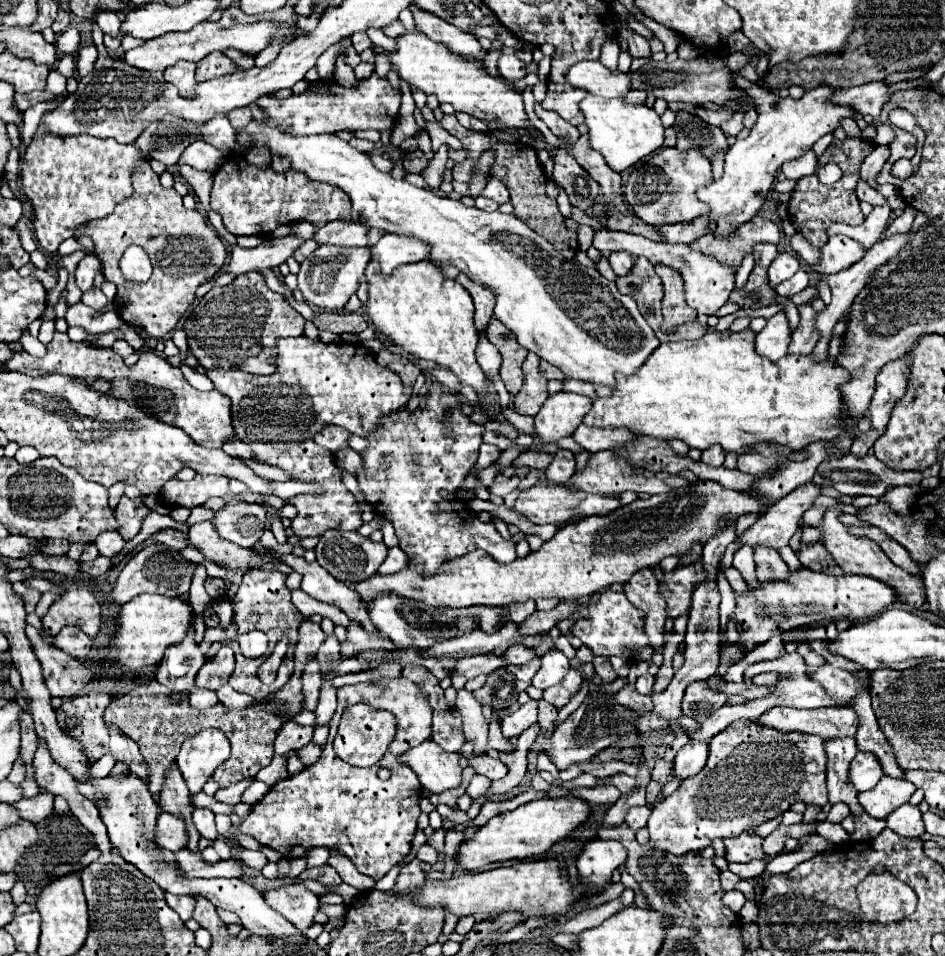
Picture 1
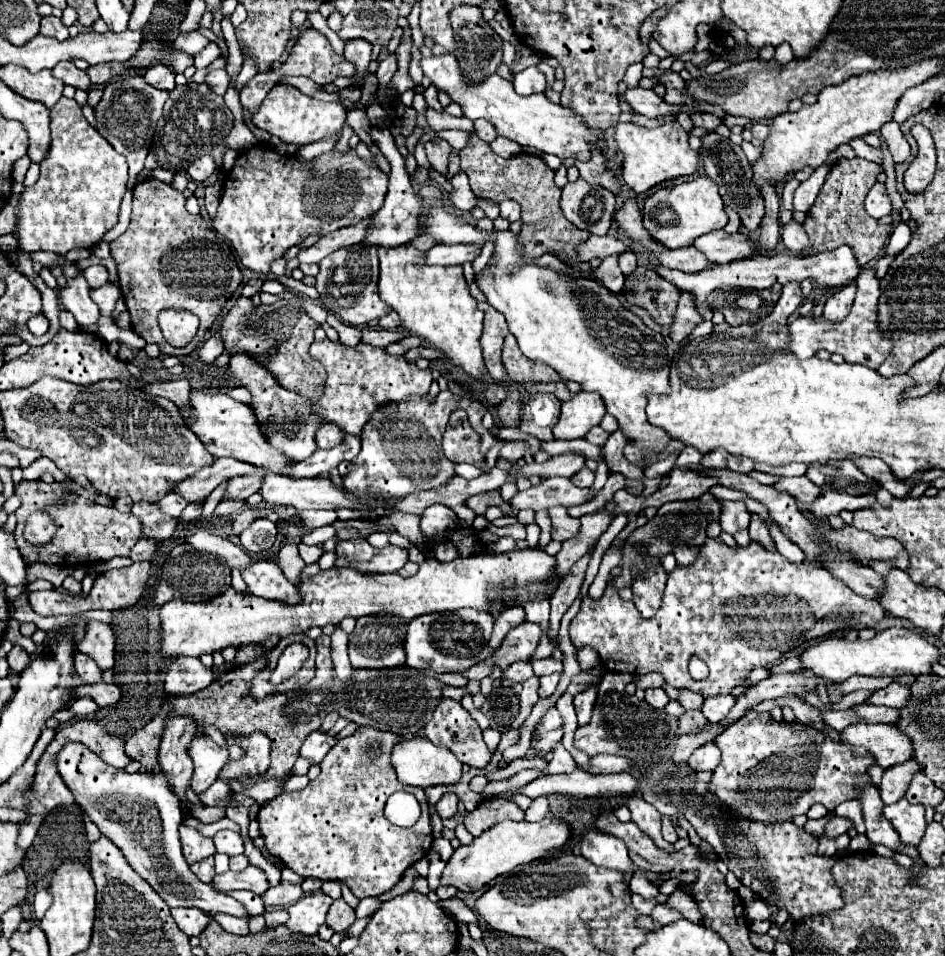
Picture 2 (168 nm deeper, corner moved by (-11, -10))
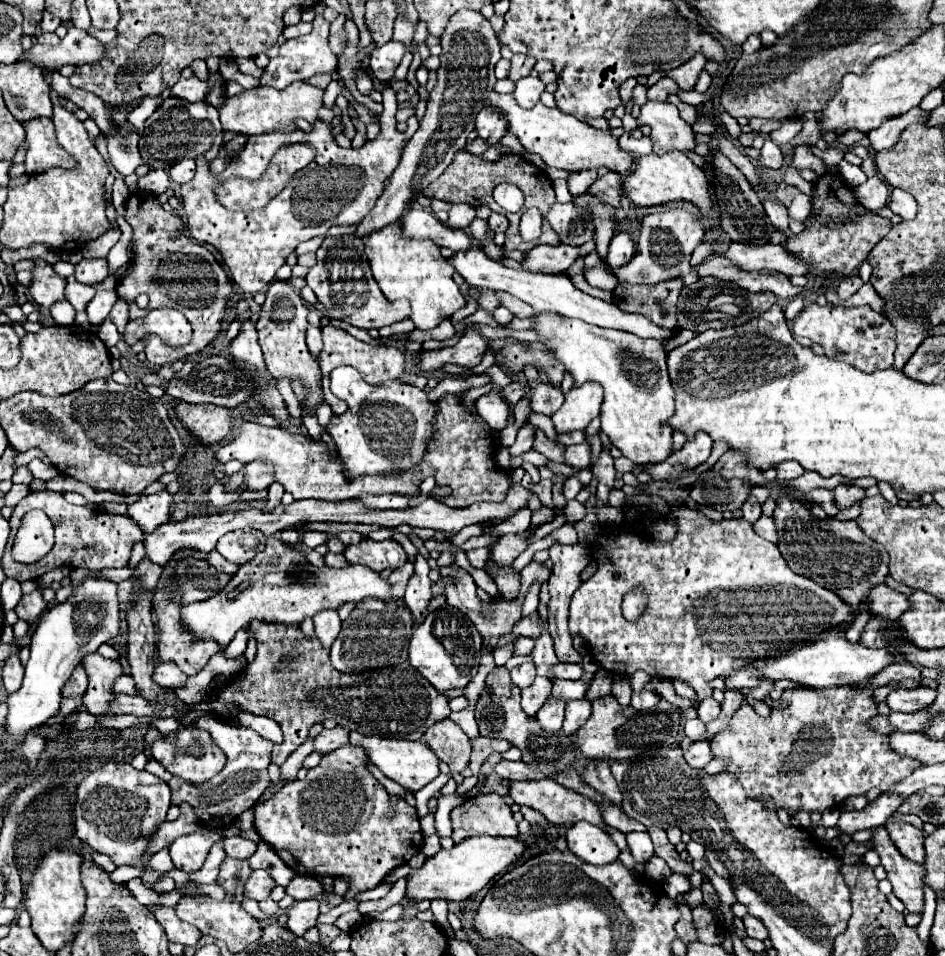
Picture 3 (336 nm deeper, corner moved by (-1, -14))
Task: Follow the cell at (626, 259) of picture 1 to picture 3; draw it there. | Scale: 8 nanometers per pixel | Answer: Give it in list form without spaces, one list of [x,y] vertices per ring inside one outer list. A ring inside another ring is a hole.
[[[619,232],[613,236],[609,244],[609,254],[607,254],[607,264],[611,268],[621,268],[625,266],[635,254],[635,244],[627,232]]]

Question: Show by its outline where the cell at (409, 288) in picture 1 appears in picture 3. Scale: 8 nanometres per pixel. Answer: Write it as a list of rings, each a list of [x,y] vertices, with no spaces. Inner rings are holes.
[[[393,222],[389,224],[389,228],[381,228],[381,232],[365,236],[363,242],[373,278],[379,284],[383,296],[389,302],[407,298],[411,304],[409,318],[413,320],[415,328],[431,330],[465,306],[465,298],[461,296],[459,286],[453,280],[455,268],[447,264],[447,260],[439,252],[439,246],[431,240],[405,240],[399,232],[397,222]]]

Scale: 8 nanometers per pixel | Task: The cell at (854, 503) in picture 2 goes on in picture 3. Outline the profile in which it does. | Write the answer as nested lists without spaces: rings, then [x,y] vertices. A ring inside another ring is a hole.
[[[837,486],[833,490],[833,496],[835,496],[837,508],[839,510],[847,510],[853,504],[857,504],[859,500],[865,498],[865,490],[863,488],[857,488],[857,486]]]

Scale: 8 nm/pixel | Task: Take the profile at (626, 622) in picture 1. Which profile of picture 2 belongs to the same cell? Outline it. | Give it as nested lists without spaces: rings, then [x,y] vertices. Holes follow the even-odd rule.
[[[707,538],[691,566],[675,566],[675,570],[669,572],[663,604],[653,618],[641,618],[633,602],[621,600],[617,588],[607,586],[599,600],[593,600],[591,596],[583,598],[581,610],[573,618],[569,632],[575,648],[595,648],[603,666],[611,672],[629,672],[637,676],[661,672],[671,686],[687,688],[703,698],[709,698],[729,694],[741,684],[753,666],[769,668],[771,664],[779,662],[777,658],[793,650],[791,642],[809,642],[855,624],[873,628],[873,624],[883,620],[883,616],[885,612],[877,600],[867,600],[855,594],[843,580],[835,578],[821,564],[813,564],[809,560],[799,564],[789,562],[777,550],[765,550],[755,540],[751,540],[747,548],[729,548],[721,538]],[[691,656],[701,658],[709,666],[709,676],[705,680],[697,682],[691,678],[687,670]]]

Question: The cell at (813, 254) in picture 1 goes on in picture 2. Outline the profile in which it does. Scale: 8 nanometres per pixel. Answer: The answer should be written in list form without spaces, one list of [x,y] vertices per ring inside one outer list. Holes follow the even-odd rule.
[[[791,218],[791,222],[783,226],[781,238],[783,238],[785,246],[787,246],[793,254],[801,254],[803,250],[809,248],[809,244],[807,244],[807,234],[805,234],[803,226],[801,226],[795,218]]]

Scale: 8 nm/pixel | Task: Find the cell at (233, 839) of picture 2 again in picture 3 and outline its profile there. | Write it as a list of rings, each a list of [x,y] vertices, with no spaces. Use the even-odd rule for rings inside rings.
[[[231,836],[231,838],[223,838],[223,848],[229,858],[249,858],[255,852],[257,844],[241,836]]]

